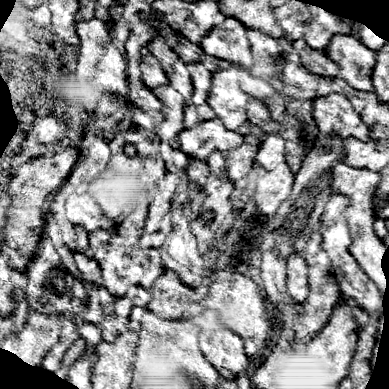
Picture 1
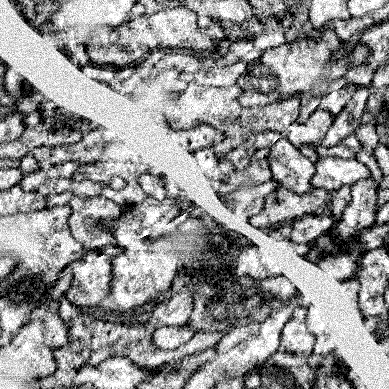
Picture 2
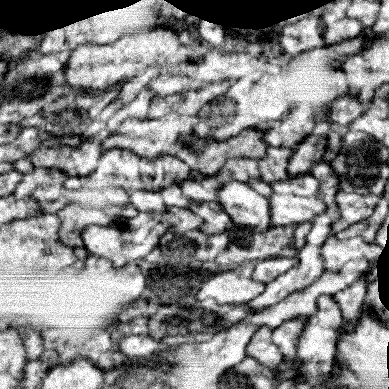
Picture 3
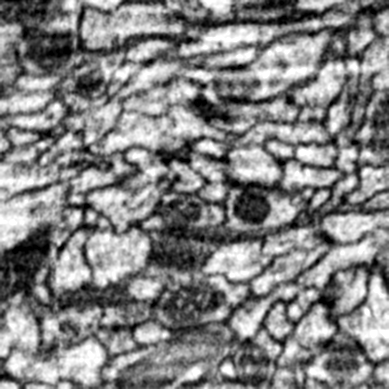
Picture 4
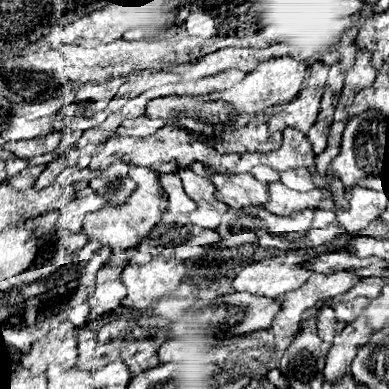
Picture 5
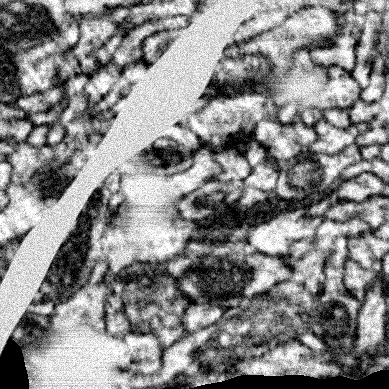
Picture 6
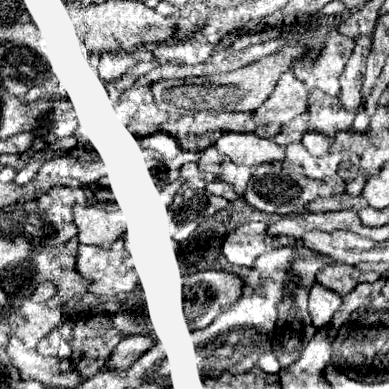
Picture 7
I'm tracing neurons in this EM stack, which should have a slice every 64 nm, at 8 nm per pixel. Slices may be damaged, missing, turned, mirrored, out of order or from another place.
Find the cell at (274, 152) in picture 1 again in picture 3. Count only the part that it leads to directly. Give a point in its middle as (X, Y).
(267, 271)

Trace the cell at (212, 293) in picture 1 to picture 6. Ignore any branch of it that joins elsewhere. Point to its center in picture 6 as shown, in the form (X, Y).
(159, 236)

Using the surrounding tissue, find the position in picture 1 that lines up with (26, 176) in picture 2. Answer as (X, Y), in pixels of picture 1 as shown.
(98, 337)

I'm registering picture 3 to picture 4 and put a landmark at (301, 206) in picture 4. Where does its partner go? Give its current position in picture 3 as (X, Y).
(288, 236)

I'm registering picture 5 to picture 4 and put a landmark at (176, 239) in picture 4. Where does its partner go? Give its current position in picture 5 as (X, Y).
(212, 261)

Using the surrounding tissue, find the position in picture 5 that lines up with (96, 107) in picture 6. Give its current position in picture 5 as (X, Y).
(85, 155)

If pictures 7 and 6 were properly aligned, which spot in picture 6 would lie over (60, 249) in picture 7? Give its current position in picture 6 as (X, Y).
(105, 219)

